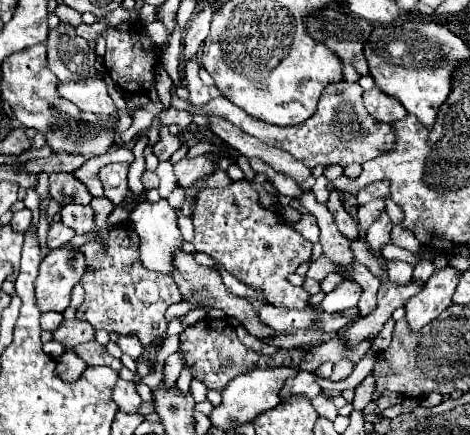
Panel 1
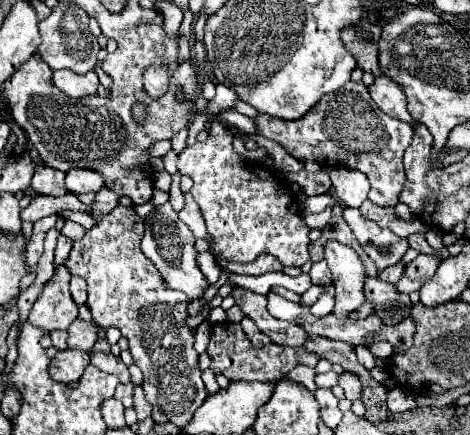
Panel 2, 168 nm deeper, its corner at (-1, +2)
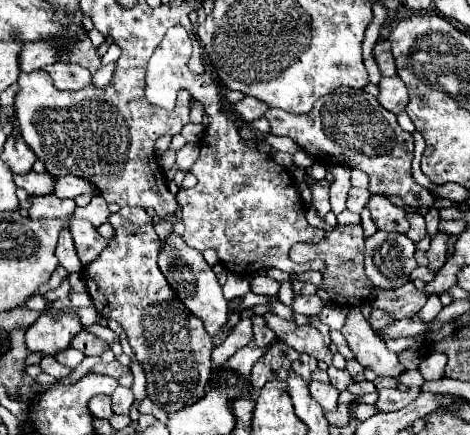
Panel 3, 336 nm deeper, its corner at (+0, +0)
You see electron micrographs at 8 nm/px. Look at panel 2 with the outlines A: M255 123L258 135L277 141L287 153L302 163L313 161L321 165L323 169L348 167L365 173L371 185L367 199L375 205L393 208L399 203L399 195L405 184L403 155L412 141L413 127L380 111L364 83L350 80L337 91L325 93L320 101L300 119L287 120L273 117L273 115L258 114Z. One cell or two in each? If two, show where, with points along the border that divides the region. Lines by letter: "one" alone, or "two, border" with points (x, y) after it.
A: one

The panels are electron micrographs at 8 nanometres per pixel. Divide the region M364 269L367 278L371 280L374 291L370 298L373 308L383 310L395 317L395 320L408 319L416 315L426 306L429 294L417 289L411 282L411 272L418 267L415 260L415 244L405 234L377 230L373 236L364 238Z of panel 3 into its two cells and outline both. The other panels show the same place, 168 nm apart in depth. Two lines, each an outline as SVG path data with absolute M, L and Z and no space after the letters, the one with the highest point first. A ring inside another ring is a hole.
M377 230L373 236L364 238L364 269L374 289L394 290L410 283L411 272L418 267L415 260L415 244L405 234Z
M410 282L394 290L374 289L370 305L391 314L395 320L408 319L426 306L429 296L425 290L417 289L413 282Z

